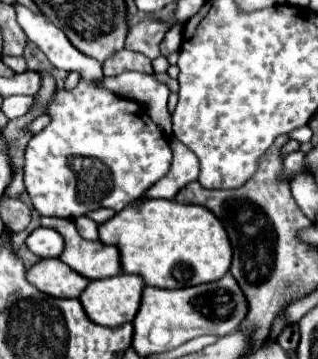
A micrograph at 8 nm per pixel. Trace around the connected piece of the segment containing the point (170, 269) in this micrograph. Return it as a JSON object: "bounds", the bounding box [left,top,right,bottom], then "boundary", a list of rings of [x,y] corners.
{"bounds":[100,197,232,289],"boundary":[[[142,197],[100,225],[100,241],[116,245],[124,273],[138,273],[146,285],[178,289],[218,281],[232,261],[228,233],[220,219],[202,205]]]}

